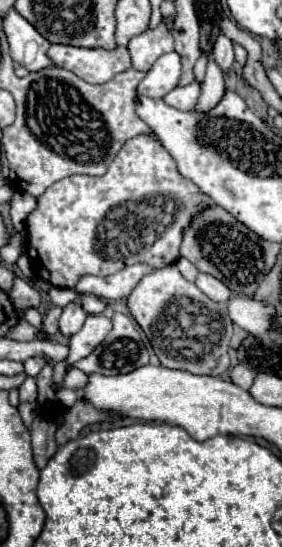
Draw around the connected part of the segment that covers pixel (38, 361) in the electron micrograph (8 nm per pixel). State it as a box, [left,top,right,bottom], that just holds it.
[23,357,47,377]

